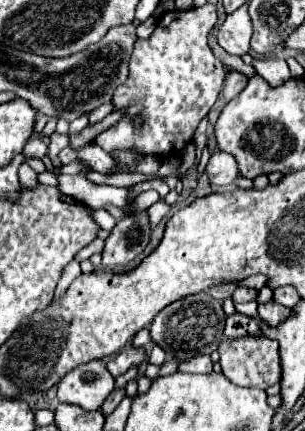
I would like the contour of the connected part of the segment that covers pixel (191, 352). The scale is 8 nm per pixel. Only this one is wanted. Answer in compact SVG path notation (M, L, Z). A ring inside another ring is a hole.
M207 292L185 296L183 300L177 300L169 304L165 310L157 314L157 318L151 322L151 338L161 346L169 356L175 356L179 360L191 360L201 354L211 354L219 348L223 340L223 328L225 328L225 312L221 302L217 302Z

